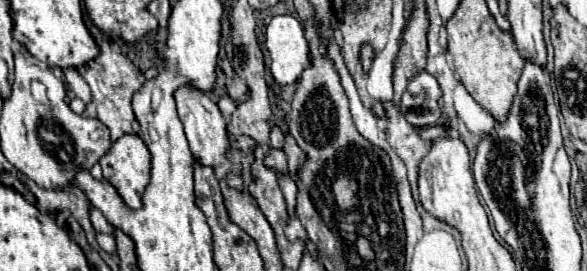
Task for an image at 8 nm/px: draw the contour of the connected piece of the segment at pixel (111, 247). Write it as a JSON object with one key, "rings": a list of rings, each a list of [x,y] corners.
{"rings":[[[97,233],[97,243],[99,243],[99,247],[101,247],[103,251],[107,251],[107,253],[111,253],[111,255],[117,253],[117,243],[115,243],[115,239],[113,239],[111,235]]]}

